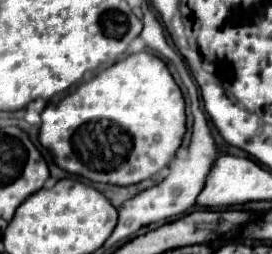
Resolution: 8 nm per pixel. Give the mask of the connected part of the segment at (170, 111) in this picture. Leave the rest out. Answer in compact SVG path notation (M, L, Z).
M135 53L99 71L91 81L83 83L75 95L65 97L57 105L47 105L41 113L39 141L53 155L55 163L73 175L81 175L95 183L133 185L153 177L171 163L183 143L185 131L185 99L165 61L151 53Z

